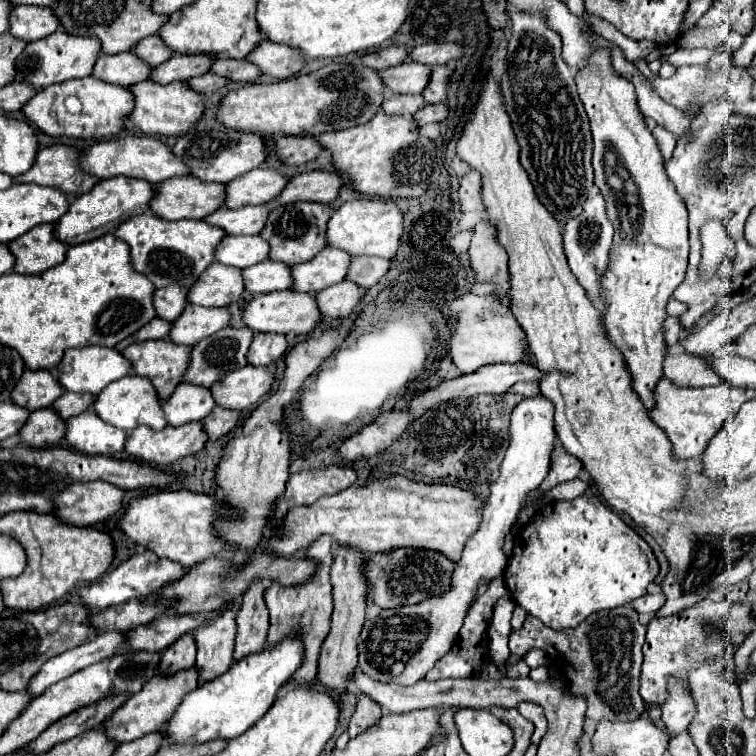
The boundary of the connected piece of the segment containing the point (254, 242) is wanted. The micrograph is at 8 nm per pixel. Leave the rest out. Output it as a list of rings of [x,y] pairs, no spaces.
[[[226,236],[216,248],[216,260],[236,268],[248,268],[268,260],[268,246],[262,236]]]

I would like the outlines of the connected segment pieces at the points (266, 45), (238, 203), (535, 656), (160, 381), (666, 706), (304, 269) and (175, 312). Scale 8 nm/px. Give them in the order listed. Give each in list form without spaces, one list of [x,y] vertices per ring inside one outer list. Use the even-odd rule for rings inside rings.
[[[264,40],[250,52],[246,60],[254,60],[254,64],[268,76],[284,80],[290,76],[296,76],[304,64],[306,58],[302,52],[294,52],[294,48],[286,48],[284,44],[274,44],[270,40]]]
[[[256,168],[226,184],[226,208],[268,204],[288,182],[290,178],[274,168]]]
[[[530,650],[526,656],[524,656],[524,662],[530,666],[530,668],[538,668],[542,664],[546,664],[546,654],[542,650]]]
[[[162,338],[130,344],[122,354],[132,362],[134,374],[150,378],[158,396],[166,400],[182,382],[182,372],[186,372],[186,364],[190,362],[190,348]]]
[[[670,680],[670,698],[662,704],[662,720],[668,736],[676,736],[690,726],[694,718],[694,700],[690,690],[678,680]]]
[[[326,246],[310,262],[292,266],[292,276],[294,276],[292,290],[314,294],[342,282],[346,278],[350,260],[352,256],[348,252]]]
[[[178,284],[160,288],[154,292],[154,308],[158,318],[174,322],[188,304],[188,288],[178,288]]]

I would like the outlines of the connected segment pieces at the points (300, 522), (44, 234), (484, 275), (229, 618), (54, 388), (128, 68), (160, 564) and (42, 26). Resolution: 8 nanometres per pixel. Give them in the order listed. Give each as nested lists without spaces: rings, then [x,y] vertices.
[[[390,476],[386,480],[376,480],[372,484],[350,486],[346,490],[342,490],[334,496],[322,498],[310,506],[292,508],[292,512],[288,512],[284,516],[282,524],[272,524],[272,522],[266,524],[264,538],[262,538],[260,546],[256,546],[254,550],[262,548],[262,552],[268,556],[294,556],[300,550],[306,552],[306,548],[318,536],[328,534],[334,540],[334,544],[344,546],[344,548],[356,548],[356,550],[362,550],[364,554],[382,552],[382,550],[390,550],[396,546],[414,546],[414,548],[428,548],[428,550],[442,552],[450,560],[458,562],[466,540],[478,530],[478,524],[482,522],[482,508],[484,508],[484,500],[480,496],[476,496],[474,492],[468,492],[460,486],[424,484],[424,482],[408,480],[404,476]]]
[[[40,224],[18,240],[10,242],[10,250],[16,256],[14,272],[18,274],[40,274],[66,258],[70,246],[62,244],[54,236],[54,224]]]
[[[482,220],[478,228],[474,228],[474,236],[470,242],[470,262],[476,272],[478,282],[494,282],[498,284],[498,296],[506,298],[508,292],[508,256],[506,250],[498,244],[494,236],[494,224]]]
[[[234,602],[228,608],[222,608],[220,618],[210,620],[196,630],[196,666],[200,684],[222,676],[230,668],[236,638],[236,612],[238,604]]]
[[[26,370],[12,392],[12,400],[30,410],[38,410],[50,406],[62,394],[62,386],[58,386],[54,372]]]
[[[124,52],[118,56],[106,56],[102,54],[94,66],[92,76],[110,82],[110,84],[120,84],[120,86],[130,86],[138,84],[142,80],[150,78],[152,68],[138,58],[132,52]]]
[[[144,550],[140,554],[134,554],[130,560],[122,562],[118,568],[106,572],[102,576],[102,580],[96,580],[92,586],[88,588],[82,588],[80,590],[80,600],[82,604],[90,604],[92,610],[104,610],[108,606],[114,606],[114,604],[122,604],[126,600],[132,600],[132,598],[146,598],[146,596],[152,596],[156,594],[160,588],[172,584],[174,580],[180,580],[184,576],[186,568],[176,564],[176,562],[170,562],[166,558],[160,558],[156,556],[154,552],[150,550]]]
[[[16,6],[10,16],[10,34],[20,40],[34,42],[58,30],[58,18],[50,8],[42,6]]]

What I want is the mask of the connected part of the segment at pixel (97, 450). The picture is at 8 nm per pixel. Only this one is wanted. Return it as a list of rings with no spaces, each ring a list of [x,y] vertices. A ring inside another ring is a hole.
[[[92,408],[66,420],[66,440],[82,454],[122,454],[126,436],[130,436],[126,430],[106,424],[96,412],[92,412]]]

